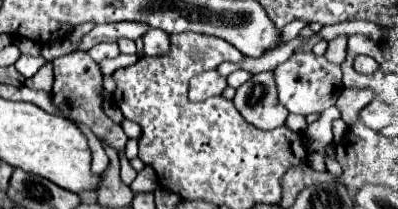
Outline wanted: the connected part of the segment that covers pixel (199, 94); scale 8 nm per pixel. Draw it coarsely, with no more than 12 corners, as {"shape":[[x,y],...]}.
{"shape":[[217,70],[191,80],[189,100],[221,96],[227,80]]}

